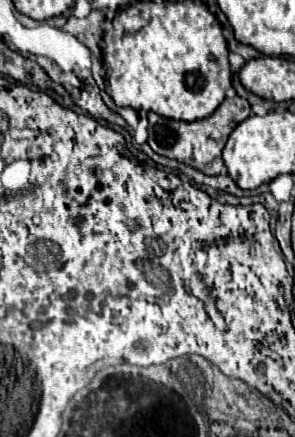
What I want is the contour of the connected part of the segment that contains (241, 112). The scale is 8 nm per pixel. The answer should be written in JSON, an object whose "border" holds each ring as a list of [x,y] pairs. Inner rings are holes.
{"border":[[[239,95],[235,97],[227,97],[213,115],[201,119],[201,121],[191,121],[191,123],[185,123],[185,121],[175,121],[175,119],[167,119],[167,117],[161,117],[157,113],[149,113],[149,147],[163,155],[163,157],[169,157],[169,159],[177,159],[185,165],[191,165],[195,169],[199,169],[201,173],[205,175],[219,175],[225,165],[223,165],[223,159],[221,159],[221,151],[223,151],[223,145],[229,137],[229,133],[241,123],[245,121],[247,117],[251,115],[251,107],[245,99],[241,99]]]}

